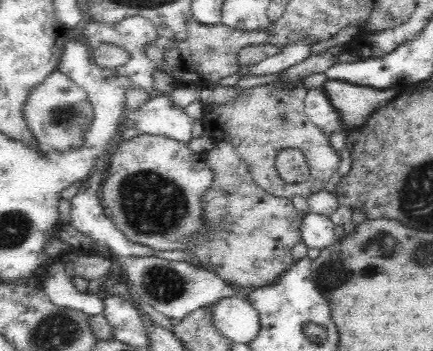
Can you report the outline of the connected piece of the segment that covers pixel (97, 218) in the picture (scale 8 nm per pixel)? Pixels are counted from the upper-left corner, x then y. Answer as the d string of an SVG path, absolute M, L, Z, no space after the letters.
M77 192L71 200L71 225L82 235L89 236L94 242L101 242L108 250L118 256L157 255L168 260L187 258L184 250L156 252L147 246L135 244L117 230L111 217L101 205L99 198L89 192Z

